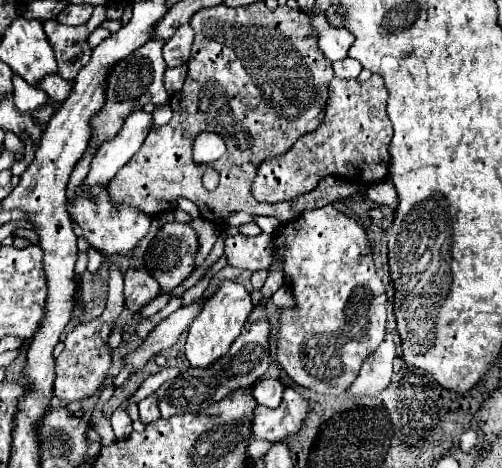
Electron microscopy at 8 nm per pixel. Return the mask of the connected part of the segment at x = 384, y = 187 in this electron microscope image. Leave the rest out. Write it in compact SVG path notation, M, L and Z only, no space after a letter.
M384 180L380 184L372 184L368 186L366 190L366 196L378 204L378 206L394 206L398 202L398 194L396 194L396 188L390 180Z

